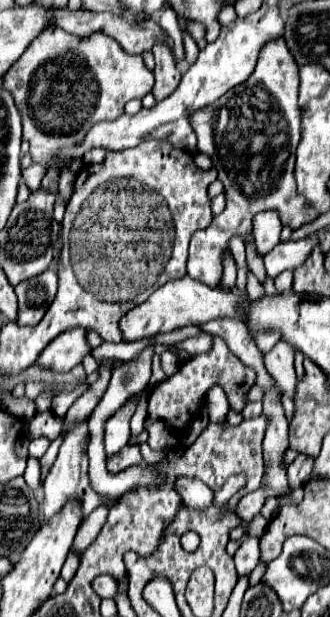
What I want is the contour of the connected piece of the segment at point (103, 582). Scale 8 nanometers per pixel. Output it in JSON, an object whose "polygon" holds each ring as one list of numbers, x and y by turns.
{"polygon":[[100,575,96,581,94,581,94,591,100,595,100,597,114,597,118,595,118,581,108,577,108,575]]}

